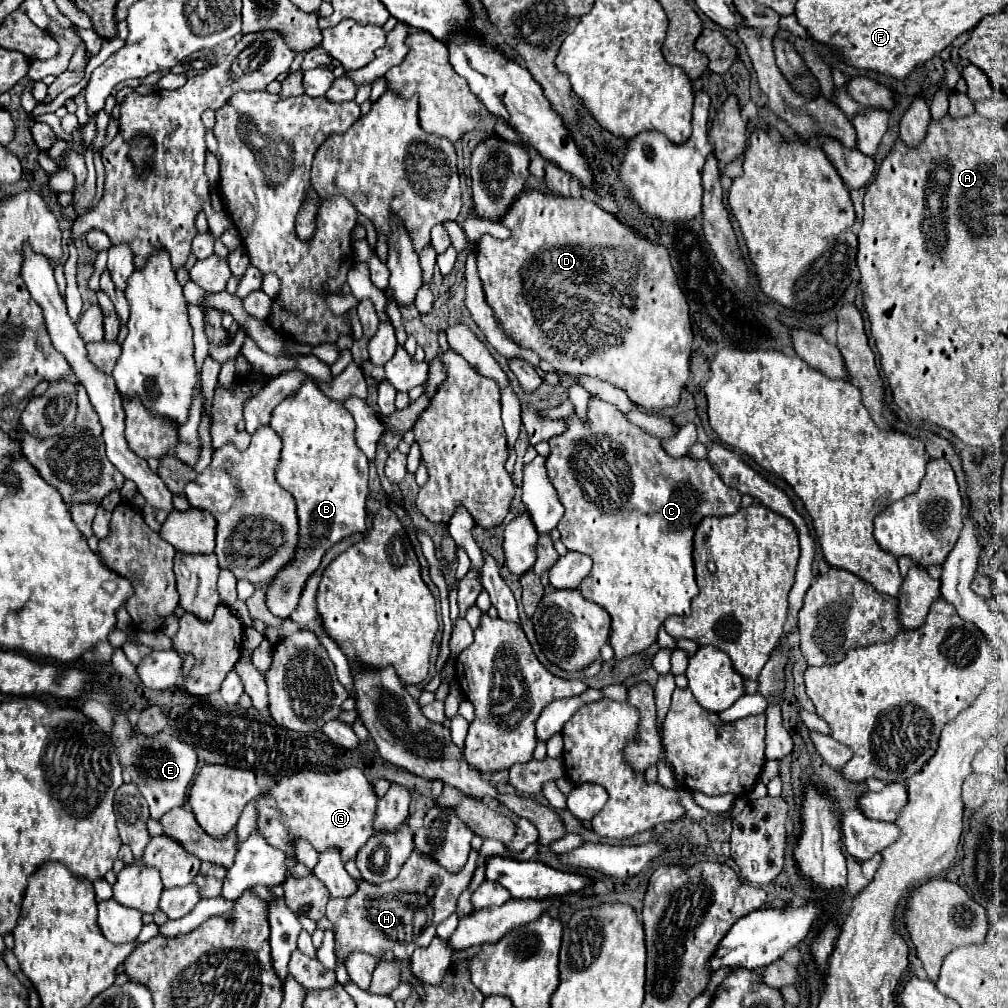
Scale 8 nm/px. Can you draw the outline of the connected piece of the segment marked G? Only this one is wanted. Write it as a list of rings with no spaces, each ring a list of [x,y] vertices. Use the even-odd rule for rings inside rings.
[[[349,767],[349,769],[337,771],[337,773],[301,771],[293,777],[281,779],[267,795],[261,795],[257,799],[257,805],[255,805],[257,807],[257,833],[263,835],[271,847],[275,847],[287,855],[287,871],[297,863],[293,847],[291,847],[297,839],[309,841],[317,853],[323,853],[327,849],[339,849],[343,863],[347,863],[349,859],[355,859],[357,851],[373,835],[371,823],[373,823],[377,801],[379,799],[375,795],[371,783],[363,775],[363,771],[359,771],[357,767]]]

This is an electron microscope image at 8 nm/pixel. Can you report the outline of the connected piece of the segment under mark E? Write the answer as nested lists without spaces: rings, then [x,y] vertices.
[[[115,709],[113,737],[117,751],[121,755],[121,763],[129,771],[131,781],[145,797],[153,819],[159,819],[165,811],[171,811],[173,807],[181,807],[185,803],[185,793],[197,767],[197,753],[193,745],[187,745],[167,733],[157,733],[153,737],[137,735],[133,731],[129,717],[117,709]]]

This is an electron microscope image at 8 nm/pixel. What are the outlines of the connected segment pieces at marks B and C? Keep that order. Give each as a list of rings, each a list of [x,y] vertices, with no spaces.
[[[307,379],[303,383],[303,387],[287,397],[285,401],[281,401],[271,415],[271,429],[281,437],[283,441],[283,451],[281,451],[281,461],[277,465],[275,471],[275,479],[277,483],[289,491],[295,499],[297,505],[297,517],[299,517],[299,541],[295,547],[295,555],[293,559],[273,577],[273,581],[269,581],[265,587],[265,605],[267,609],[281,619],[291,617],[291,613],[297,609],[299,597],[303,593],[303,587],[307,583],[307,579],[317,571],[317,567],[321,565],[325,553],[339,541],[355,535],[355,533],[365,533],[367,525],[365,525],[365,501],[367,501],[367,477],[369,477],[369,461],[363,455],[363,451],[357,447],[355,443],[355,421],[351,417],[351,413],[343,407],[343,403],[335,403],[331,399],[327,399],[317,385]]]
[[[591,397],[587,425],[579,423],[575,413],[567,419],[569,431],[549,441],[551,455],[547,457],[549,481],[565,507],[565,515],[557,529],[569,551],[589,555],[593,561],[593,569],[581,581],[579,591],[585,599],[601,605],[609,613],[609,645],[615,651],[615,659],[621,661],[633,653],[643,653],[653,645],[657,641],[657,631],[667,617],[691,613],[691,601],[699,593],[691,561],[695,527],[705,515],[735,513],[741,495],[721,483],[705,459],[697,461],[687,455],[679,459],[669,457],[659,439],[629,423],[611,403]]]

